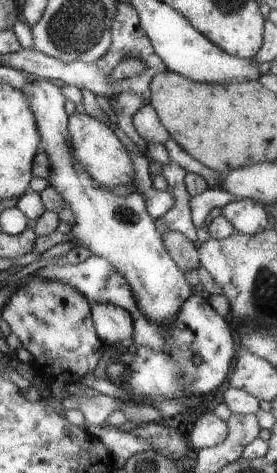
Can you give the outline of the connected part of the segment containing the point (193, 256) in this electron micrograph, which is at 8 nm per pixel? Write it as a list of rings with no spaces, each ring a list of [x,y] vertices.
[[[170,231],[162,236],[162,241],[170,257],[176,262],[180,271],[187,272],[200,268],[199,250],[192,240],[180,232]]]

